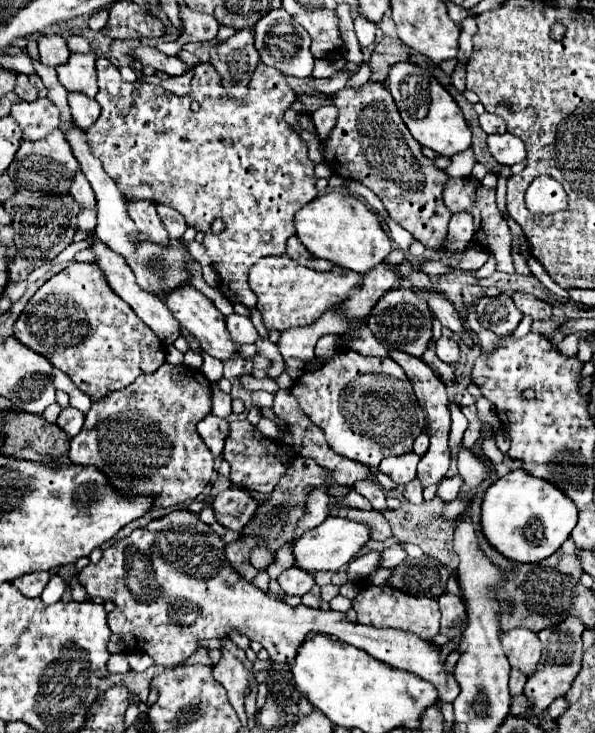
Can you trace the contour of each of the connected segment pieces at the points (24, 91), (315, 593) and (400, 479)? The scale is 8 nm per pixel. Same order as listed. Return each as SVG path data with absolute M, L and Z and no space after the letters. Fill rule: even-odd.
M19 74L17 76L17 84L15 84L15 94L21 98L21 100L37 100L39 98L39 90L35 86L31 86L29 78L25 74Z
M315 584L303 598L301 598L301 602L305 604L305 606L309 606L309 608L319 608L321 606L321 594L319 594L319 586Z
M409 452L407 456L391 456L379 464L379 470L395 484L407 484L415 478L419 460L421 458L415 452Z

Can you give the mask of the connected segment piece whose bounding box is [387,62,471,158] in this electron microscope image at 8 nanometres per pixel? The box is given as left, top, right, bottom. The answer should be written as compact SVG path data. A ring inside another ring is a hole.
M399 62L389 70L387 88L395 100L395 106L405 126L421 146L431 148L437 156L443 158L451 158L471 146L471 130L463 120L457 102L427 70L411 62Z

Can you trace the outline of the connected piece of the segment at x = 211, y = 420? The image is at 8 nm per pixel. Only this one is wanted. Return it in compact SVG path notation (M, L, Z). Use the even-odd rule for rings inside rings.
M207 414L199 424L197 424L197 432L203 438L203 442L207 444L207 448L211 450L213 458L219 458L225 446L225 438L229 436L229 424L225 418L217 418L213 414Z

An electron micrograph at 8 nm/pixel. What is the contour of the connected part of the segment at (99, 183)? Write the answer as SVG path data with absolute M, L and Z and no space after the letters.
M71 126L71 130L67 132L67 140L71 144L71 150L81 166L81 172L87 176L95 198L97 198L97 228L95 228L95 240L103 242L105 246L109 246L113 252L121 254L125 258L125 262L131 266L131 270L135 272L137 284L157 296L163 296L175 288L187 286L191 284L191 274L189 274L189 264L185 260L187 256L187 242L185 240L171 240L167 246L157 246L153 242L141 242L137 236L137 228L135 224L131 224L131 218L127 216L127 204L123 204L121 200L121 192L115 186L115 182L105 174L101 162L93 156L91 146L87 142L85 132L79 126Z

